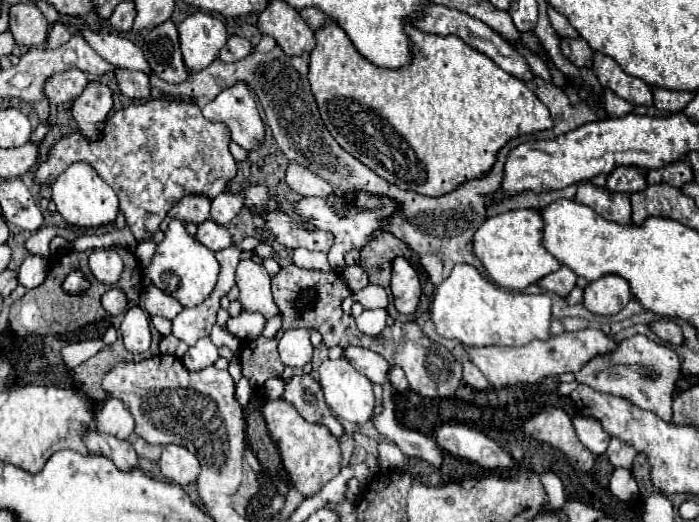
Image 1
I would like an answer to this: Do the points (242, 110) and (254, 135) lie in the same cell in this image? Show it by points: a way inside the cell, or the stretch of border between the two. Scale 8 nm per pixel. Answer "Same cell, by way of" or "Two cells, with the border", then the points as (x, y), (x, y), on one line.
Same cell, by way of (248, 123)

